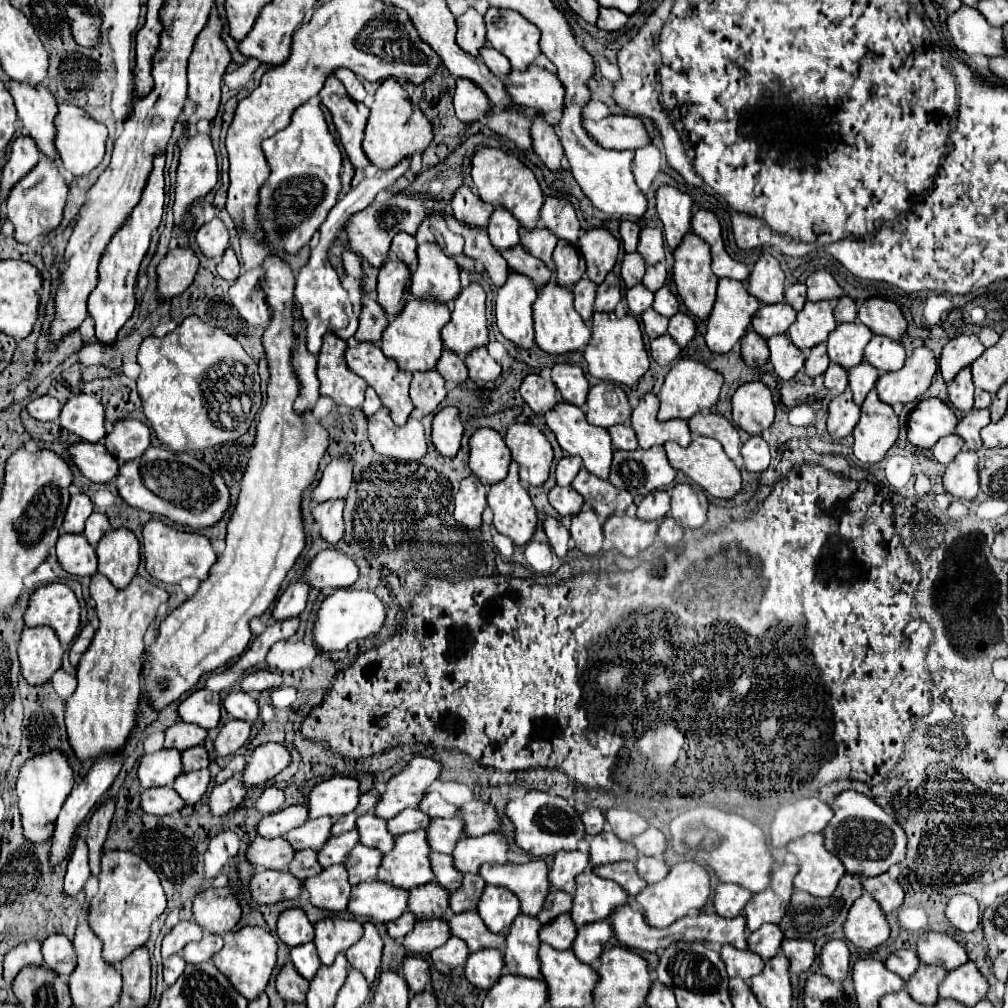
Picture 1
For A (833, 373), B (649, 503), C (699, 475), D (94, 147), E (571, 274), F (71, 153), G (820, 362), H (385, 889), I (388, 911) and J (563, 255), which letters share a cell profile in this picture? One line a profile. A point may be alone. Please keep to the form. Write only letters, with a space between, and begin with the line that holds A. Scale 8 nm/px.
A
B
C
D F
E J
G
H I

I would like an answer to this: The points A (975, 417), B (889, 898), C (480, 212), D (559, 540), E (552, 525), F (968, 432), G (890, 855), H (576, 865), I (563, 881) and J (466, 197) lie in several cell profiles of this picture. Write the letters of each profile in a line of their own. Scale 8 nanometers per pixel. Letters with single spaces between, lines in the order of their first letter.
A F
B
C J
D E
G
H I

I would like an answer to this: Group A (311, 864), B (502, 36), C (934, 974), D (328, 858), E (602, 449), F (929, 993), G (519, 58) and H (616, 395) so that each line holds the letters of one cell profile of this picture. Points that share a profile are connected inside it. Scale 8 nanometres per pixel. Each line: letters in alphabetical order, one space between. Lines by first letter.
A
B G
C F
D
E
H

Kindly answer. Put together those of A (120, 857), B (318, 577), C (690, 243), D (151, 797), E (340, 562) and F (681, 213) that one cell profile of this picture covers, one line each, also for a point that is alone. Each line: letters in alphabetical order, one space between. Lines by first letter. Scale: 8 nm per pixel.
A
B E
C
D
F

